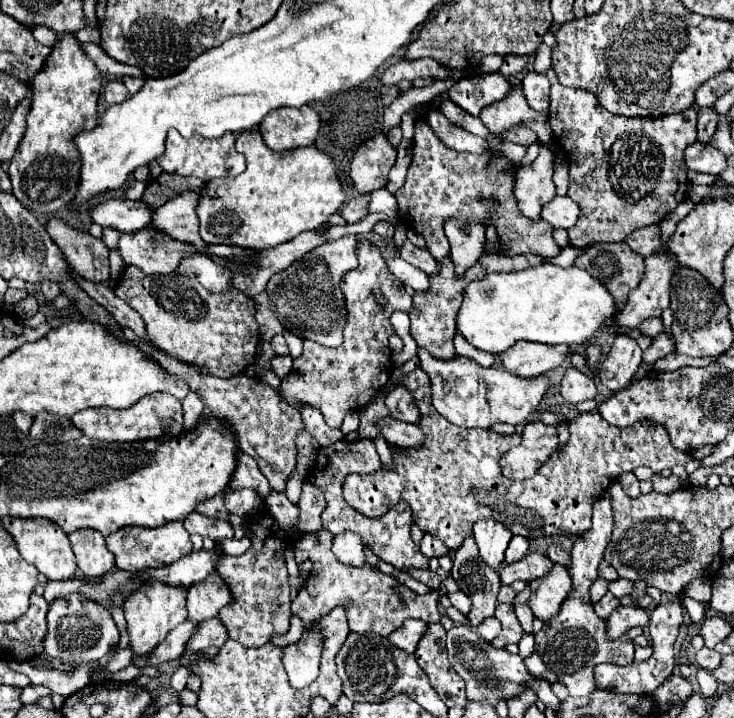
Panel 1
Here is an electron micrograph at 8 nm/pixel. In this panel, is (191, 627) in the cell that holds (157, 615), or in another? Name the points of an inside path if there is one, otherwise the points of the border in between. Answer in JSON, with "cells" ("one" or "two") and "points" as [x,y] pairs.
{"cells":"two","points":[[150,655],[154,654],[159,644],[171,633],[171,630],[174,630],[179,624],[183,624],[188,619]]}

